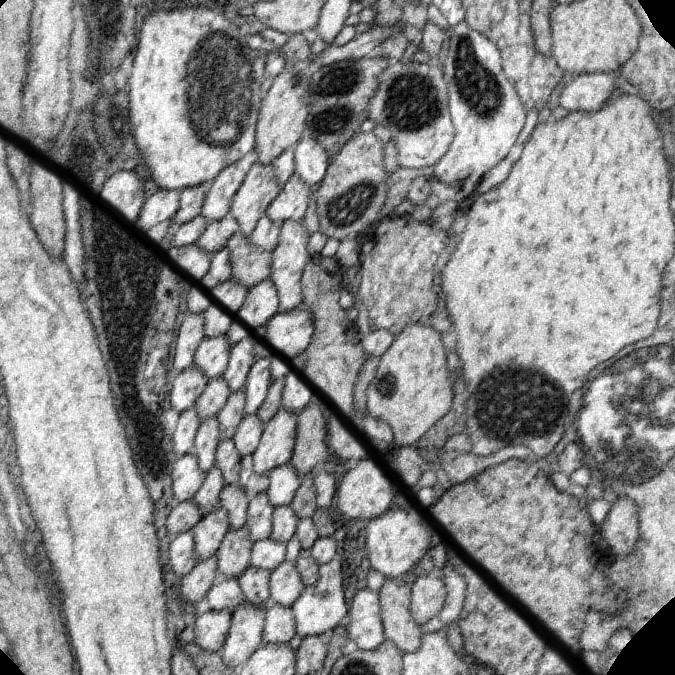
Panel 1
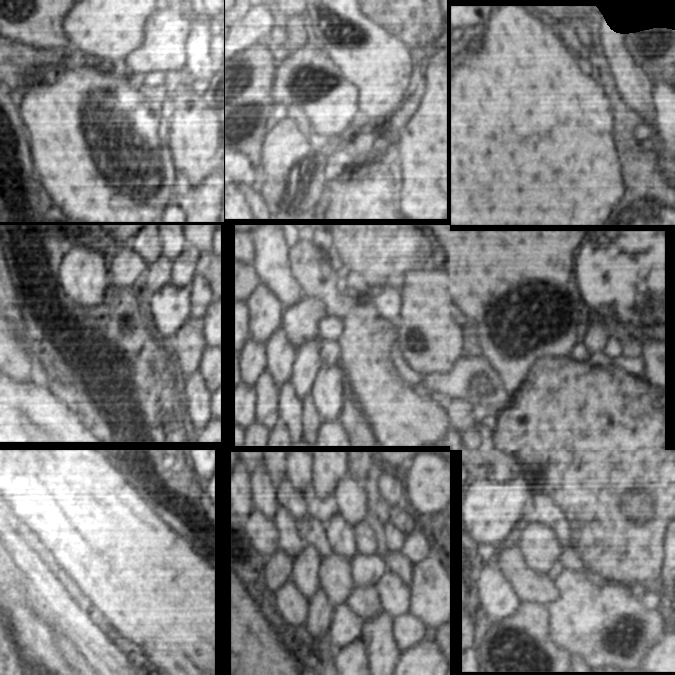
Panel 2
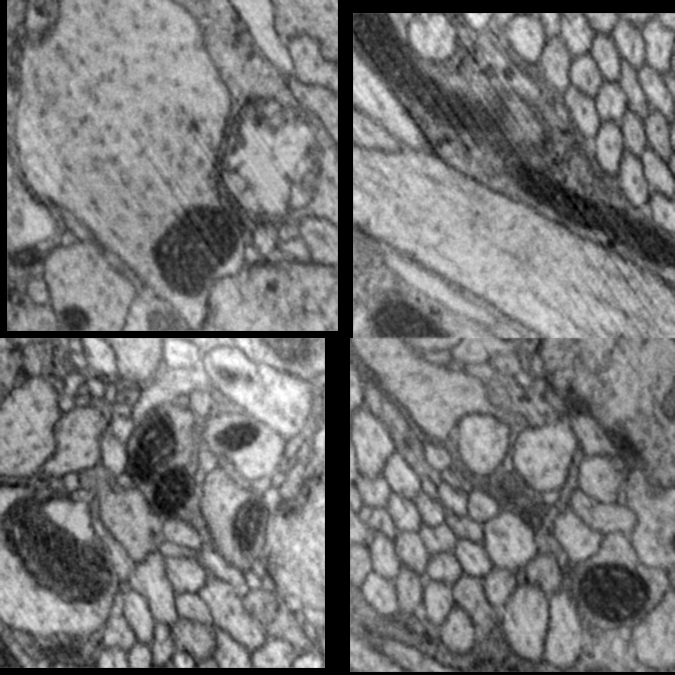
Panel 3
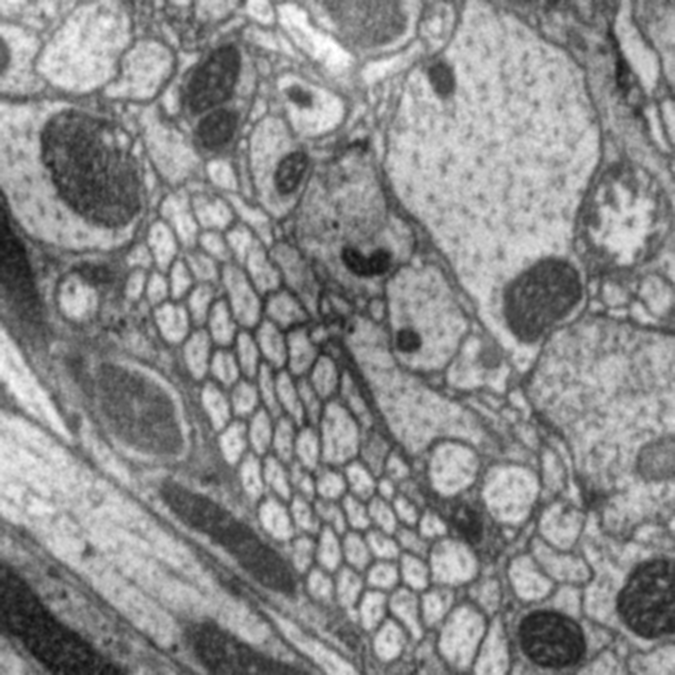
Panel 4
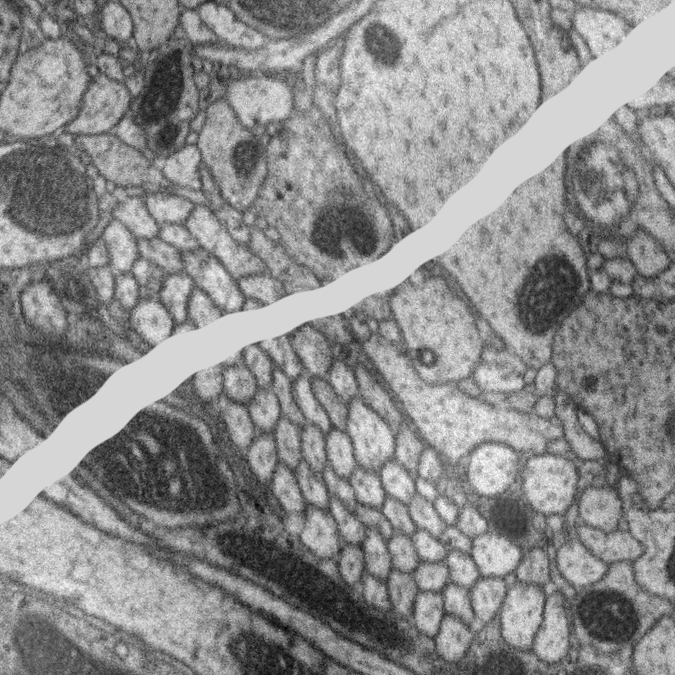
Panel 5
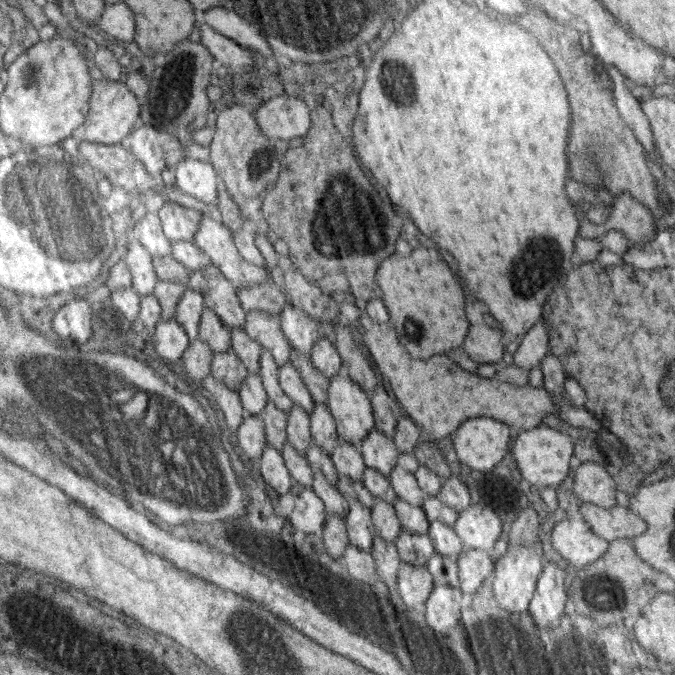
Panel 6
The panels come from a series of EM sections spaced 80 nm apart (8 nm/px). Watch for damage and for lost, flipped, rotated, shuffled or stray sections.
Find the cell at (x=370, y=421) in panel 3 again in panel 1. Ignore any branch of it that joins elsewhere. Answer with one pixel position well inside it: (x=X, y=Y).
(x=275, y=450)

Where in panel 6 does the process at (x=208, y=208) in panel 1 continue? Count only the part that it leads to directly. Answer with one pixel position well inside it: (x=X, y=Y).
(x=139, y=261)

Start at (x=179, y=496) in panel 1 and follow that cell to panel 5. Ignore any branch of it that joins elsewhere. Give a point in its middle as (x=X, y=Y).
(x=320, y=535)

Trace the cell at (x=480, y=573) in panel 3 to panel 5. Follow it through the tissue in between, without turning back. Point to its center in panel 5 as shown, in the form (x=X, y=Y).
(x=463, y=571)

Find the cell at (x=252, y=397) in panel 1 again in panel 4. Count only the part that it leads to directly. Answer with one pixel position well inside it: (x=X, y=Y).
(x=288, y=396)

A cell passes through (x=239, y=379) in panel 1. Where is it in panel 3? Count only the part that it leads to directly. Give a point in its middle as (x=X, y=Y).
(x=636, y=99)

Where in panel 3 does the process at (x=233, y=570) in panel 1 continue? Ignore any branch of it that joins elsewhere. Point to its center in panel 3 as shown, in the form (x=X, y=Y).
(x=413, y=553)

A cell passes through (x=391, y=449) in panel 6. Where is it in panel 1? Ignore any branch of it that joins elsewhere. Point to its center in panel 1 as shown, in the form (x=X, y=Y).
(x=285, y=481)

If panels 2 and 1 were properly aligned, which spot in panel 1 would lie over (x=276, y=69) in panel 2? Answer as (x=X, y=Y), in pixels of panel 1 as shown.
(x=395, y=79)

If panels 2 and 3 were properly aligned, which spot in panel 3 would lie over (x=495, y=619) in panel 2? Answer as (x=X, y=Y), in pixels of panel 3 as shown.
(x=577, y=560)

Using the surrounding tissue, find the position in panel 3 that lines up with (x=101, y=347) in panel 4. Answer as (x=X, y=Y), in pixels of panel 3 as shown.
(x=459, y=65)

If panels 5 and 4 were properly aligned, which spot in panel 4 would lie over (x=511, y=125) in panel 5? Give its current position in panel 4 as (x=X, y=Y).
(x=561, y=187)

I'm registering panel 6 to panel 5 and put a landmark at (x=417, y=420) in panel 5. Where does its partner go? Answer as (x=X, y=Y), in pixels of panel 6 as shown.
(x=399, y=399)

